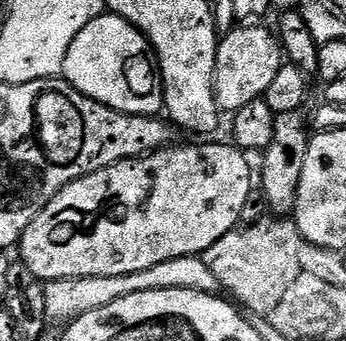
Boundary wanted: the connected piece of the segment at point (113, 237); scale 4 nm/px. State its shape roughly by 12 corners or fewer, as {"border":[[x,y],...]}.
{"border":[[232,143],[63,186],[22,234],[48,282],[201,256],[255,190]]}

